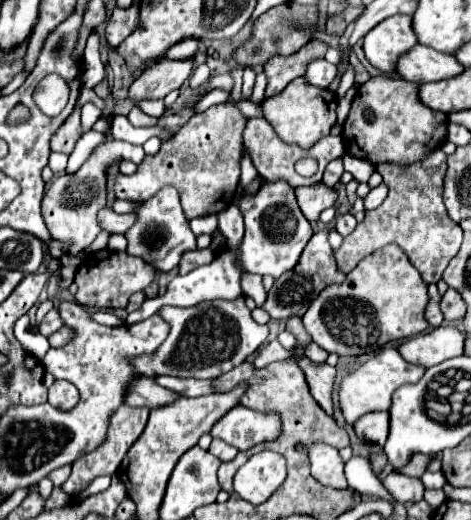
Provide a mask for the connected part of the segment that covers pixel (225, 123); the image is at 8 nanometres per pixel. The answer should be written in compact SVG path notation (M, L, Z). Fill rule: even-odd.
M241 65L231 67L229 73L235 81L231 91L231 101L223 105L213 105L203 113L195 113L187 123L189 127L181 127L177 135L161 145L161 151L155 157L145 157L145 161L137 167L133 175L127 177L123 189L123 175L115 179L115 197L141 201L153 197L157 189L165 185L173 185L179 191L183 213L187 219L195 219L209 213L219 213L227 205L231 205L235 197L235 189L239 183L239 163L241 163L241 141L247 117L237 109L241 101Z

